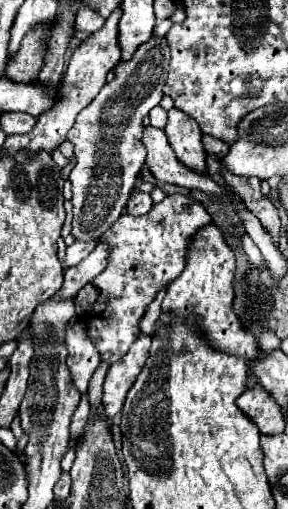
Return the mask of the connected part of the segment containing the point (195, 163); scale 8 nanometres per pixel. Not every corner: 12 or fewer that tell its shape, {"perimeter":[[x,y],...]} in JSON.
{"perimeter":[[172,108],[164,128],[180,162],[206,170],[198,122]]}

